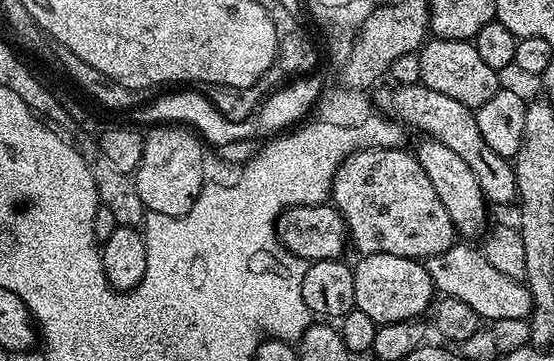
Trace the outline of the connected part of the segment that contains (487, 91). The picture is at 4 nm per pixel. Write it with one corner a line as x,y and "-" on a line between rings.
432,37
418,51
418,55
420,58
419,82
433,88
433,92
445,92
445,96
450,96
452,100
461,100
461,104
477,108
501,89
500,71
489,68
489,64
481,60
474,41
462,42

